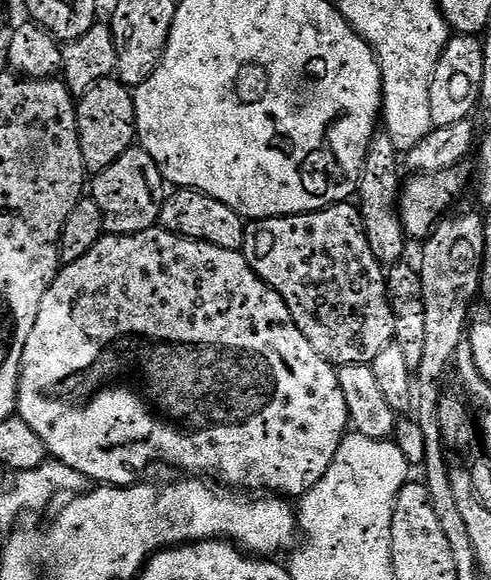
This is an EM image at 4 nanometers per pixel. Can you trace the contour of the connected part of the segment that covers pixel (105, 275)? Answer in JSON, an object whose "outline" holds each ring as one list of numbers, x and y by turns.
{"outline":[[160,225,134,235,107,233,91,253,79,257,79,261,64,264,58,271,43,297,43,305,39,305,35,329,31,329,27,345,23,345,16,414,39,433,46,452,54,460,77,470,86,480,93,482,94,479,97,485,132,487,142,482,144,475,141,474,152,463,166,463,169,467,178,467,186,476,204,477,229,489,276,493,281,497,300,497,319,485,350,430,347,397,343,397,343,389,339,389,339,377,333,364,311,349,311,341,299,333,299,325,295,325,295,317,291,317,291,309,287,309,283,297,247,265,244,254,176,235]]}

